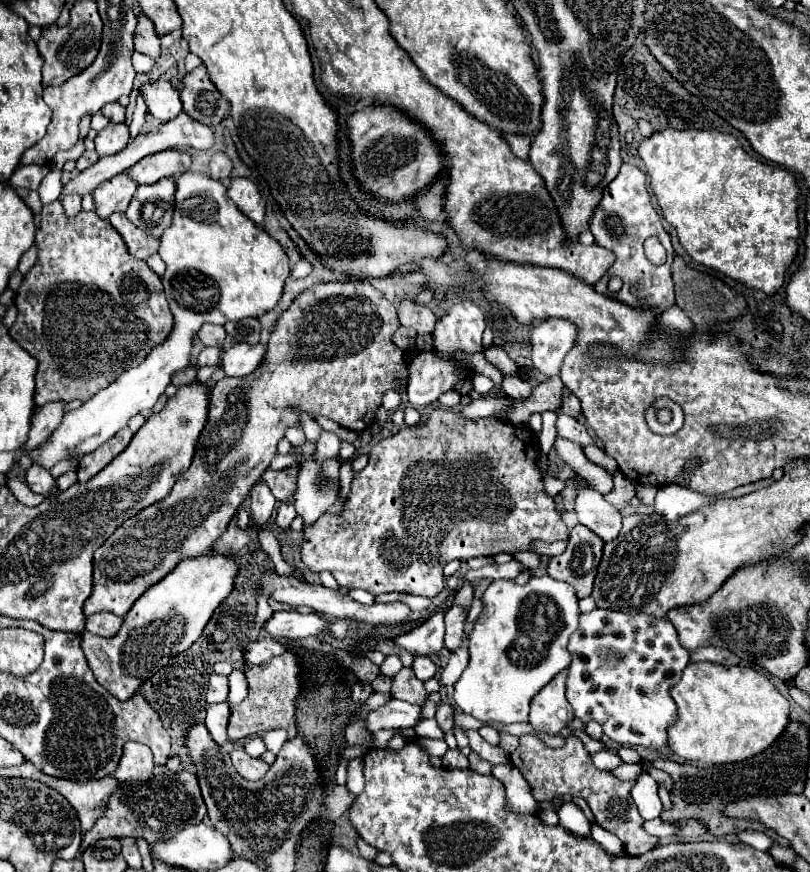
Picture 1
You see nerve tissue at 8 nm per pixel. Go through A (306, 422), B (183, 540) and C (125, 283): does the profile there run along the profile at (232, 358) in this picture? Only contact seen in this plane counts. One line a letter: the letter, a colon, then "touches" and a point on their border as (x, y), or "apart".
A: apart
B: touches (254, 369)
C: apart

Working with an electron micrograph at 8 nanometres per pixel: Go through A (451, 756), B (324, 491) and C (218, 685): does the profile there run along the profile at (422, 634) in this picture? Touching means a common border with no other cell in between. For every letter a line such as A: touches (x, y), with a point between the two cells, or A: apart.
A: apart
B: apart
C: apart

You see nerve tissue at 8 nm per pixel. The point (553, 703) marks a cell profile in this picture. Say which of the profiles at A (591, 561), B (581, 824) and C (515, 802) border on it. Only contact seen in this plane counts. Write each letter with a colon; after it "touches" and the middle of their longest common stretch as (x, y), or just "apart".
A: apart
B: apart
C: apart

